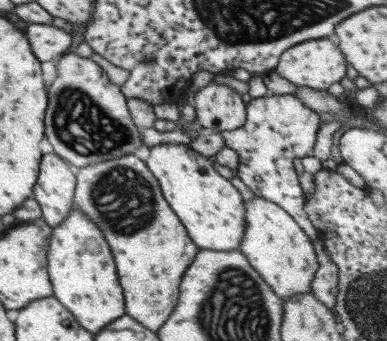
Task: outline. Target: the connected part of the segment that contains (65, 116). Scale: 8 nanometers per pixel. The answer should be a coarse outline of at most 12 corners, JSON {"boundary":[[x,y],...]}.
{"boundary":[[56,58],[44,134],[82,168],[143,144],[119,84]]}

